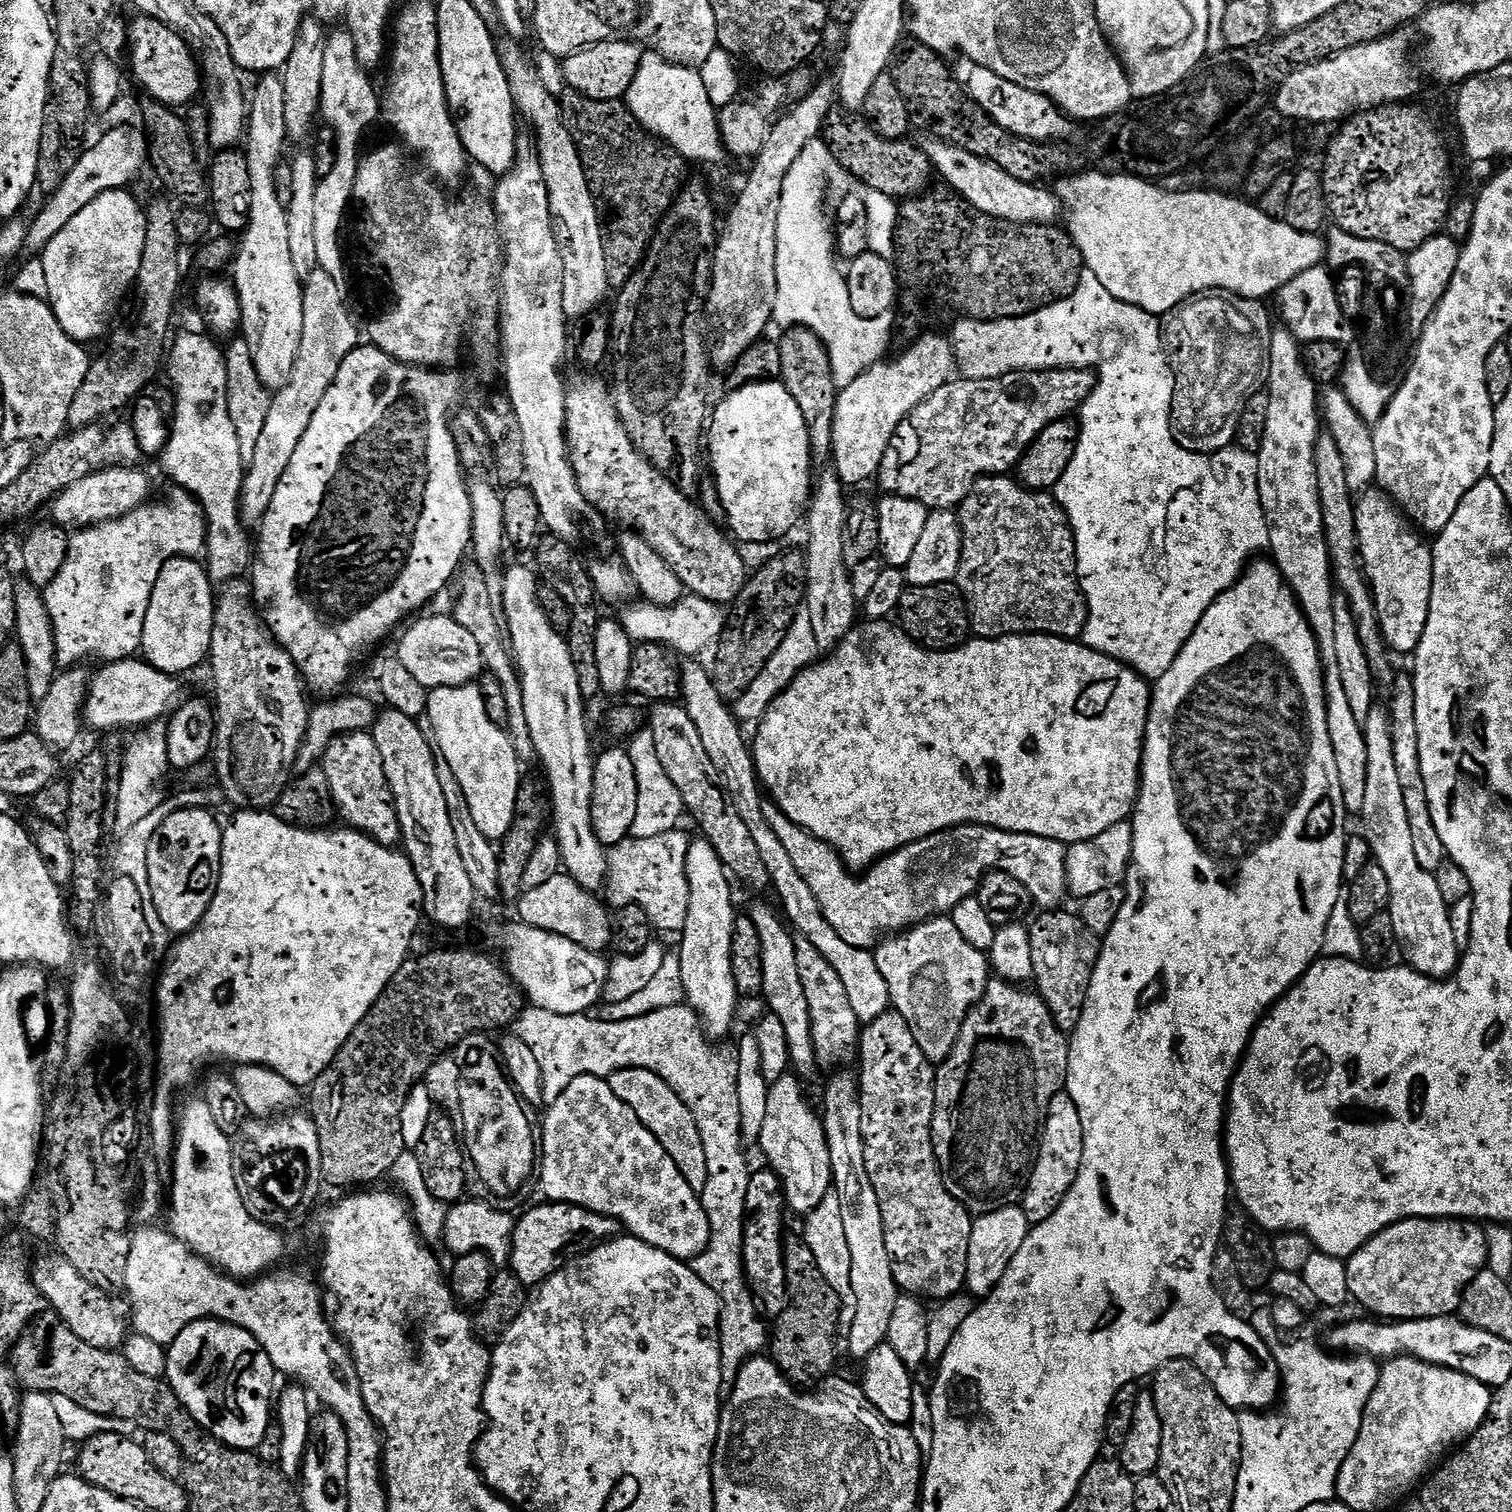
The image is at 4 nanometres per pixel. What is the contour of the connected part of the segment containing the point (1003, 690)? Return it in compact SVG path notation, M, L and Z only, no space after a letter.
M865 619L849 630L835 652L799 672L759 721L760 733L756 736L756 744L754 740L751 745L756 774L771 803L777 804L790 822L802 826L811 836L836 849L844 865L856 874L871 868L891 852L960 824L981 824L1007 832L1034 834L1057 840L1065 846L1086 842L1098 838L1098 834L1110 830L1110 826L1125 823L1140 795L1144 735L1148 712L1154 708L1154 702L1148 689L1149 681L1136 668L1127 668L1124 662L1083 642L1039 634L999 636L997 640L972 638L946 652L929 652L904 635L904 629L895 623Z

